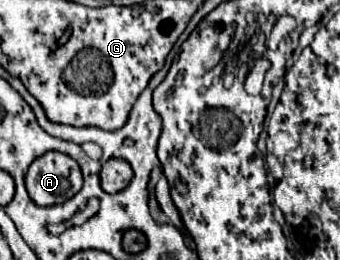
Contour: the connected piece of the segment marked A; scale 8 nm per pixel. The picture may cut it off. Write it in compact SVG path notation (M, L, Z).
M47 152L33 160L25 176L29 198L37 206L53 206L73 198L83 184L79 164L61 152Z

